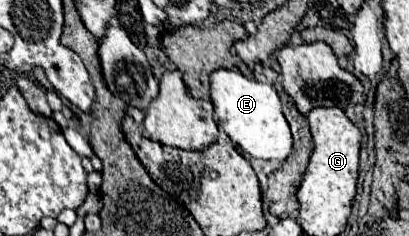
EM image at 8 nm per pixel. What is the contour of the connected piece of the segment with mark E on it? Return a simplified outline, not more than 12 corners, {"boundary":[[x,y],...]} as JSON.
{"boundary":[[210,75],[214,121],[244,153],[284,161],[292,135],[270,83]]}

